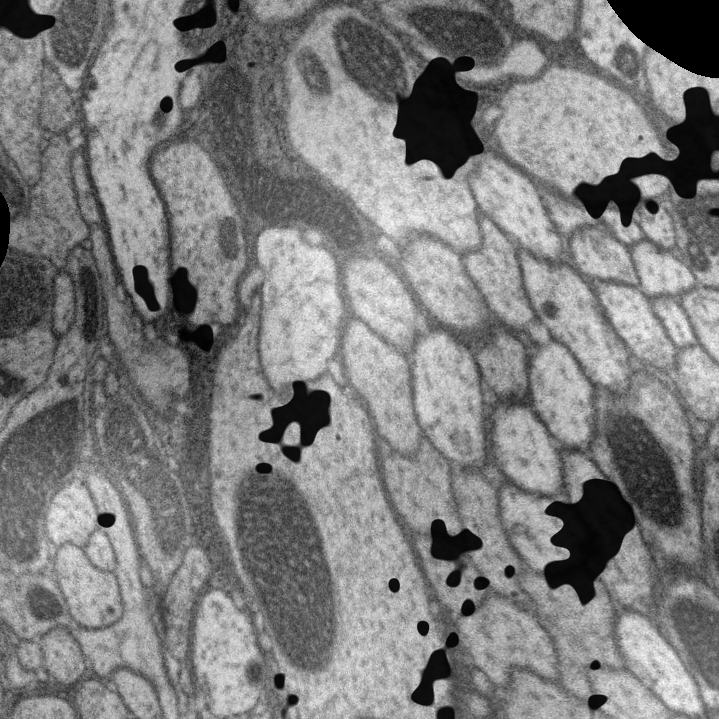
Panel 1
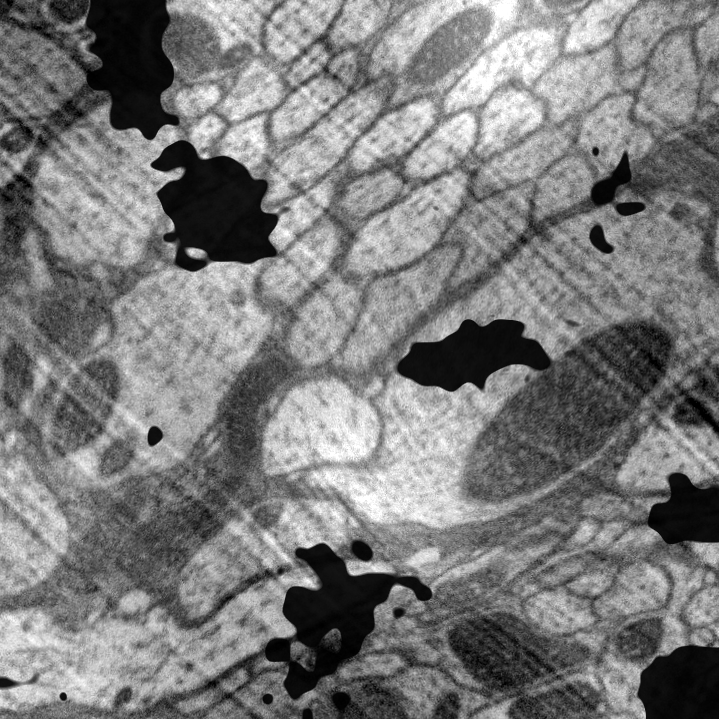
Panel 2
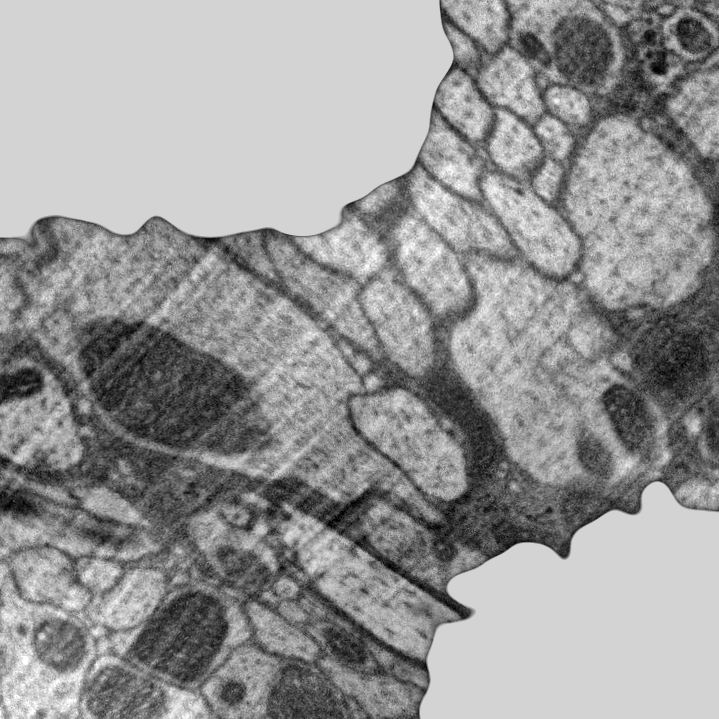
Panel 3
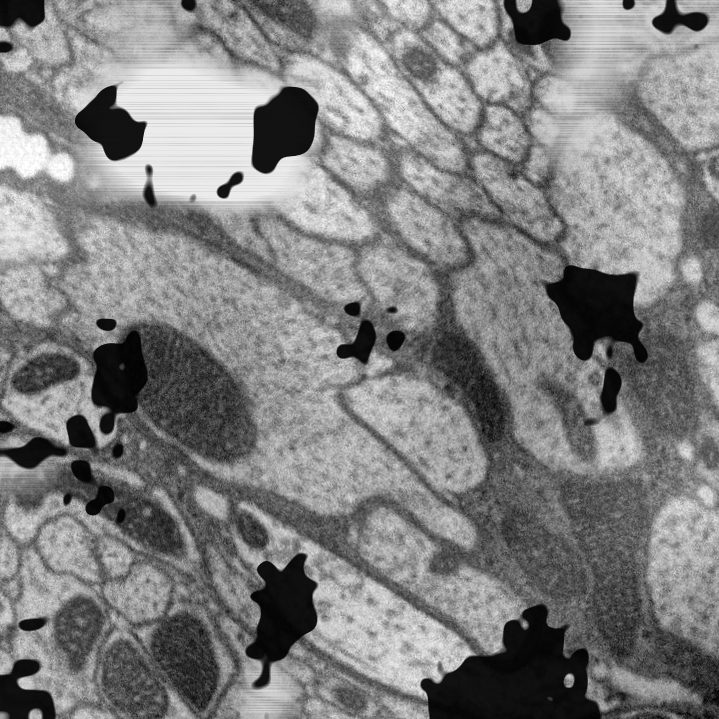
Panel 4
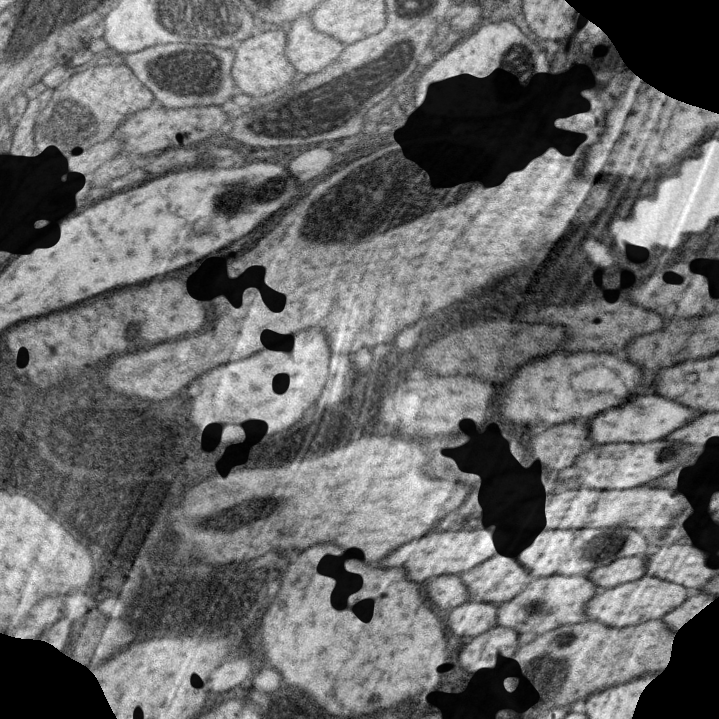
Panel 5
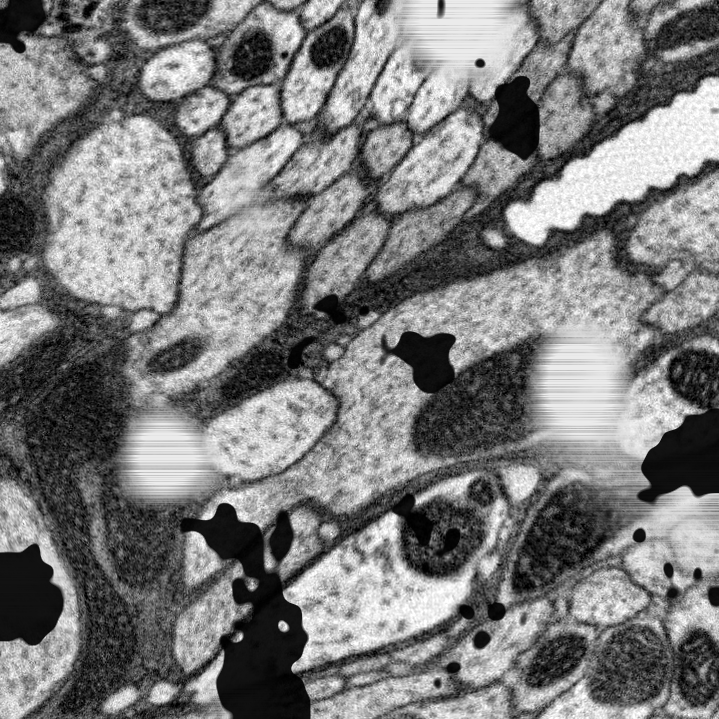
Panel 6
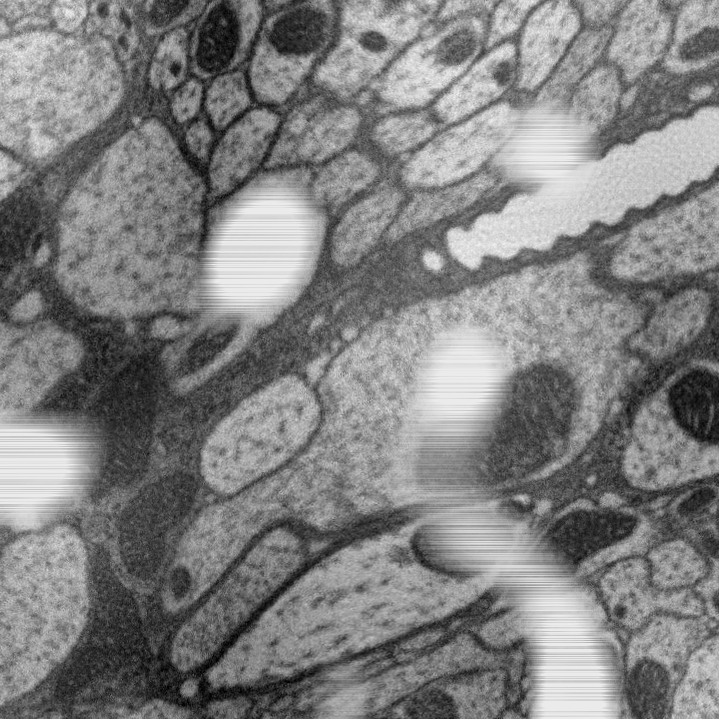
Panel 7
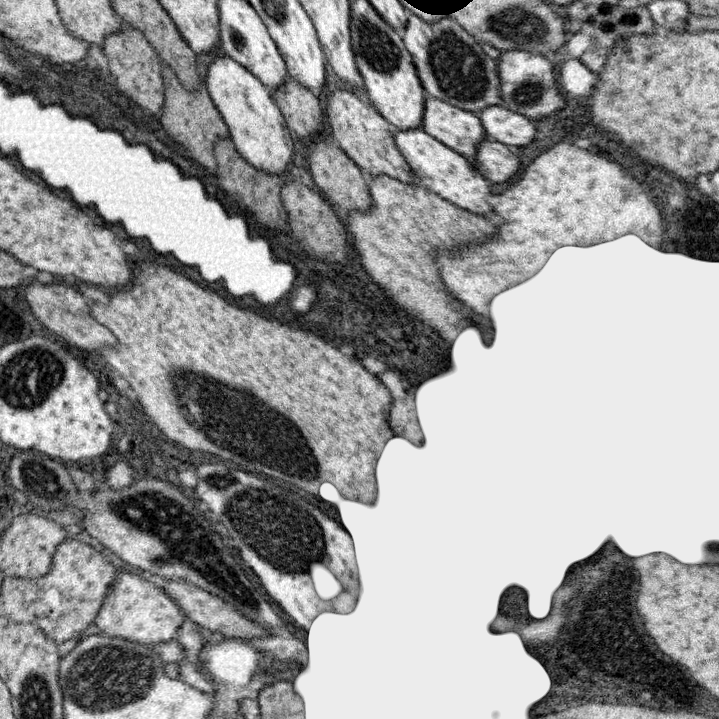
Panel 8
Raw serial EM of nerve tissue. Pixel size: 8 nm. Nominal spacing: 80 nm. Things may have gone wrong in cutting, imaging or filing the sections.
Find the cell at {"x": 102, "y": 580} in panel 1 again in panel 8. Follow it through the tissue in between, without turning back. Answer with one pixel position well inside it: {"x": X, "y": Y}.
{"x": 26, "y": 547}

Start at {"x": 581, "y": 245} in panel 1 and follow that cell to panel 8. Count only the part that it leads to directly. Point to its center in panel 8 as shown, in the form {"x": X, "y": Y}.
{"x": 460, "y": 130}

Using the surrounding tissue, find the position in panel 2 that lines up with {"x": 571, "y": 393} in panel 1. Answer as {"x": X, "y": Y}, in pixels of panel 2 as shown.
{"x": 376, "y": 142}

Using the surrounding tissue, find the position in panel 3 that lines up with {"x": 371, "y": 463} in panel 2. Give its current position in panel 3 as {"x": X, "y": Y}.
{"x": 344, "y": 438}

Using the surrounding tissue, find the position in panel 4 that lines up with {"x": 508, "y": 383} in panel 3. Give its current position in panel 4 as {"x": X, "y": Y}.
{"x": 515, "y": 360}

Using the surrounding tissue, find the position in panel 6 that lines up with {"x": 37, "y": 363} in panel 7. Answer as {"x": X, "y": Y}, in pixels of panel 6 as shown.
{"x": 31, "y": 330}

